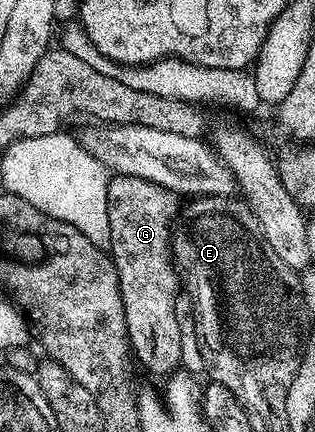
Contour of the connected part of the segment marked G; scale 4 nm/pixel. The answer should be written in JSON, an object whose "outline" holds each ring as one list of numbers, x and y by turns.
{"outline":[[112,176,107,182,107,214,109,215,109,231,111,232,111,243,109,246,109,256,111,262,115,265,115,270,119,276,119,294,121,295,121,303,125,311,125,324,127,324,127,340,129,342,130,352,136,357,144,361,151,369,156,369,162,375,169,375,178,370,181,365,181,327,179,326,179,309,177,306,179,301,179,289,181,293,181,273,177,268,177,262,173,256,173,232,171,233,171,220,175,217,175,212,179,209,180,198,176,194,171,193,165,187,161,187,152,181,145,179,137,179,136,177]]}

